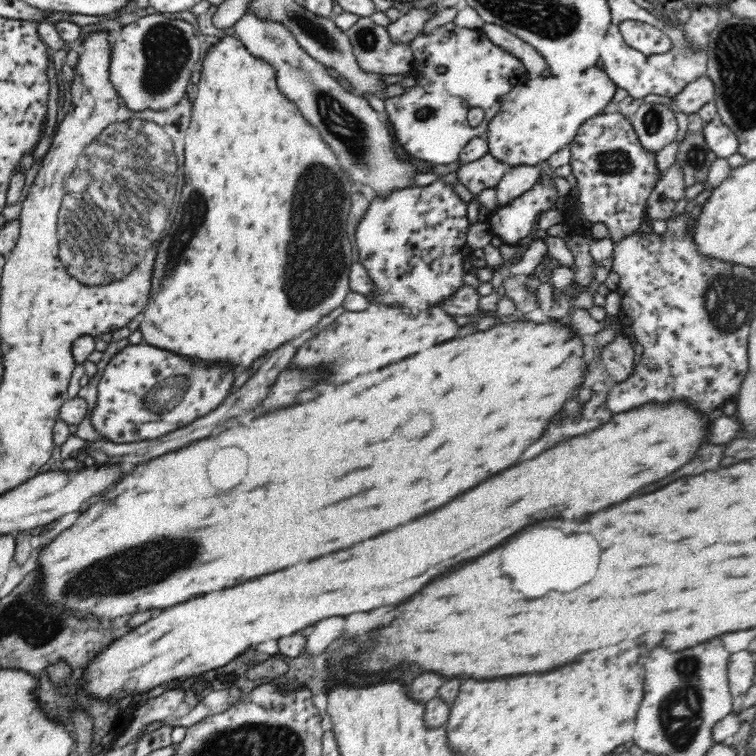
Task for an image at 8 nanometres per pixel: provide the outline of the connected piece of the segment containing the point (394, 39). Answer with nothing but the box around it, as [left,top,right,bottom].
[385,8,437,44]

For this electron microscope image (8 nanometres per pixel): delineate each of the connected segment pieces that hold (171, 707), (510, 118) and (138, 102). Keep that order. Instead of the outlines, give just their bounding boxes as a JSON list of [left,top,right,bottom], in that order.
[[112,689,184,747],[484,66,616,166],[108,13,200,112]]

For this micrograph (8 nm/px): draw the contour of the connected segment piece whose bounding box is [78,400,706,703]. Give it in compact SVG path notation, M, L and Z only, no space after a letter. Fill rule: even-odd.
M668 404L668 408L658 406L642 406L630 410L626 414L616 414L608 424L602 428L572 438L552 450L542 452L540 456L520 462L508 470L502 470L488 478L486 482L466 490L464 494L456 496L442 508L420 516L396 530L384 532L376 538L364 540L348 550L340 550L334 554L326 554L312 562L302 562L298 566L290 566L276 574L268 574L256 580L248 580L240 586L210 592L202 598L188 600L184 604L172 606L158 616L146 620L144 624L136 626L134 630L126 632L124 636L116 638L108 646L103 646L90 656L85 664L84 674L78 680L80 689L92 701L102 703L116 703L130 697L131 694L149 693L158 687L166 687L174 681L186 681L206 672L215 670L232 662L242 651L272 638L287 637L318 620L330 616L348 616L354 612L368 612L378 606L398 604L418 592L428 580L436 578L438 574L450 570L452 566L460 564L462 560L480 556L482 552L490 550L492 546L504 542L508 536L518 532L520 528L534 524L542 518L562 516L564 510L570 508L572 516L580 518L590 512L608 508L610 504L626 500L634 490L644 484L650 484L672 470L680 468L688 462L690 454L702 442L706 432L706 420L702 420L696 412L686 410L676 404Z

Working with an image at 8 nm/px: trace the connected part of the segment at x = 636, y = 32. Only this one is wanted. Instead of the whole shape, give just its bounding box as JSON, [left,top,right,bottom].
[619,20,671,56]

